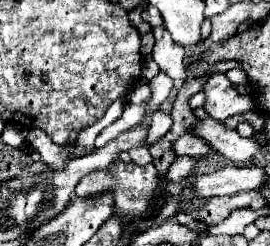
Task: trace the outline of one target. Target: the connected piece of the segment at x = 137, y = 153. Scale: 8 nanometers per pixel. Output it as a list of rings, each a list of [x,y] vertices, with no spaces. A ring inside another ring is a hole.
[[[146,147],[134,148],[129,151],[132,162],[138,165],[146,165],[153,161],[153,158]]]

